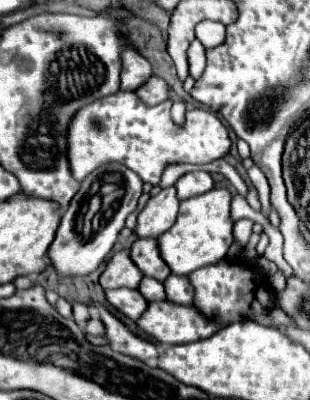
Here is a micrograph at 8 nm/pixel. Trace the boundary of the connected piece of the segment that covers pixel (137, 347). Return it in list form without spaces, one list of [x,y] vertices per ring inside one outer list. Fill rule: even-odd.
[[[90,303],[94,305],[98,311],[100,311],[100,319],[106,327],[106,337],[110,341],[110,347],[124,353],[124,355],[130,355],[130,357],[136,357],[140,361],[146,361],[150,357],[158,357],[158,347],[146,339],[140,339],[136,337],[118,317],[114,317],[104,305],[100,303]]]

